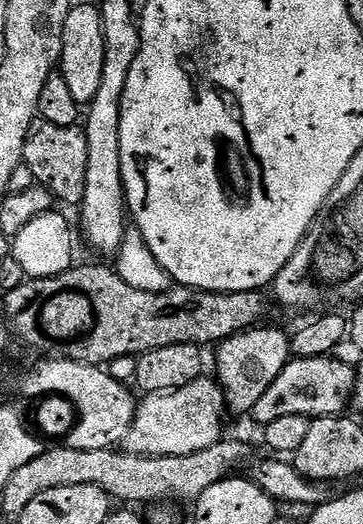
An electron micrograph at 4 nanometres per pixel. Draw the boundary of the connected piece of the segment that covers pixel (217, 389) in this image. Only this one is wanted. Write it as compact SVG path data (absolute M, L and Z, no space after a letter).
M203 375L188 383L188 387L170 393L145 394L137 402L134 422L124 445L129 452L148 457L187 457L223 440L222 420L225 417L228 417L226 394L213 376Z

